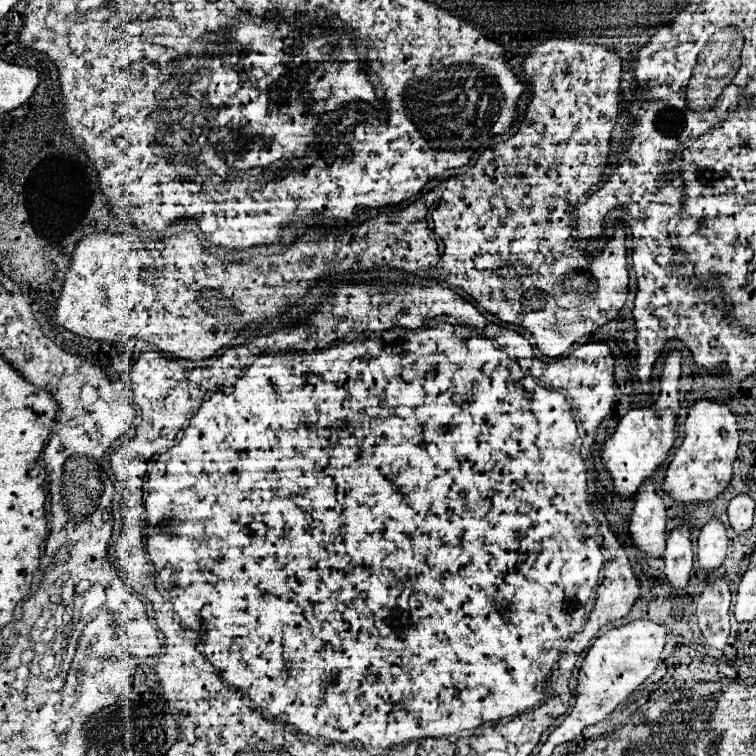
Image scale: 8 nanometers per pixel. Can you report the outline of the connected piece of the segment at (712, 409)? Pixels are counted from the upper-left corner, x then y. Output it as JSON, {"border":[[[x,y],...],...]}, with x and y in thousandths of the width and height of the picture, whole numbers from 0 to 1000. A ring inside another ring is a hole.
{"border":[[[934,528],[921,530],[907,554],[907,578],[881,623],[876,649],[881,649],[899,668],[937,665],[950,660],[955,649],[966,642],[974,597],[976,597],[976,565],[974,552],[966,546],[963,536]]]}

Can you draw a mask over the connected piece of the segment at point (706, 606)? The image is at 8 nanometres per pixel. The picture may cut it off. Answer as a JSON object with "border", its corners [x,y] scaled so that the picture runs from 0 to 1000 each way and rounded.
{"border":[[[944,769],[944,774],[937,774],[931,784],[921,795],[921,819],[923,829],[929,835],[929,843],[939,856],[955,858],[960,853],[960,843],[966,840],[966,782],[960,779],[960,769]]]}

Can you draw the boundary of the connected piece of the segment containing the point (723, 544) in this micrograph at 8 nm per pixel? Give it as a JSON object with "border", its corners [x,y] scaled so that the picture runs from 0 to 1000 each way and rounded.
{"border":[[[939,687],[929,697],[921,713],[921,734],[923,734],[926,750],[934,758],[947,755],[960,739],[960,726],[963,726],[960,697],[950,687]]]}

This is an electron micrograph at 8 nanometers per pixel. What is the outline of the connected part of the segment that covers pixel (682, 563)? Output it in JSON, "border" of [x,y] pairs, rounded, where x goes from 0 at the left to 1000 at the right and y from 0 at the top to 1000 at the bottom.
{"border":[[[897,697],[889,705],[884,705],[878,745],[881,745],[878,761],[884,771],[892,776],[894,787],[902,787],[915,761],[915,745],[918,745],[915,708],[910,697]]]}

